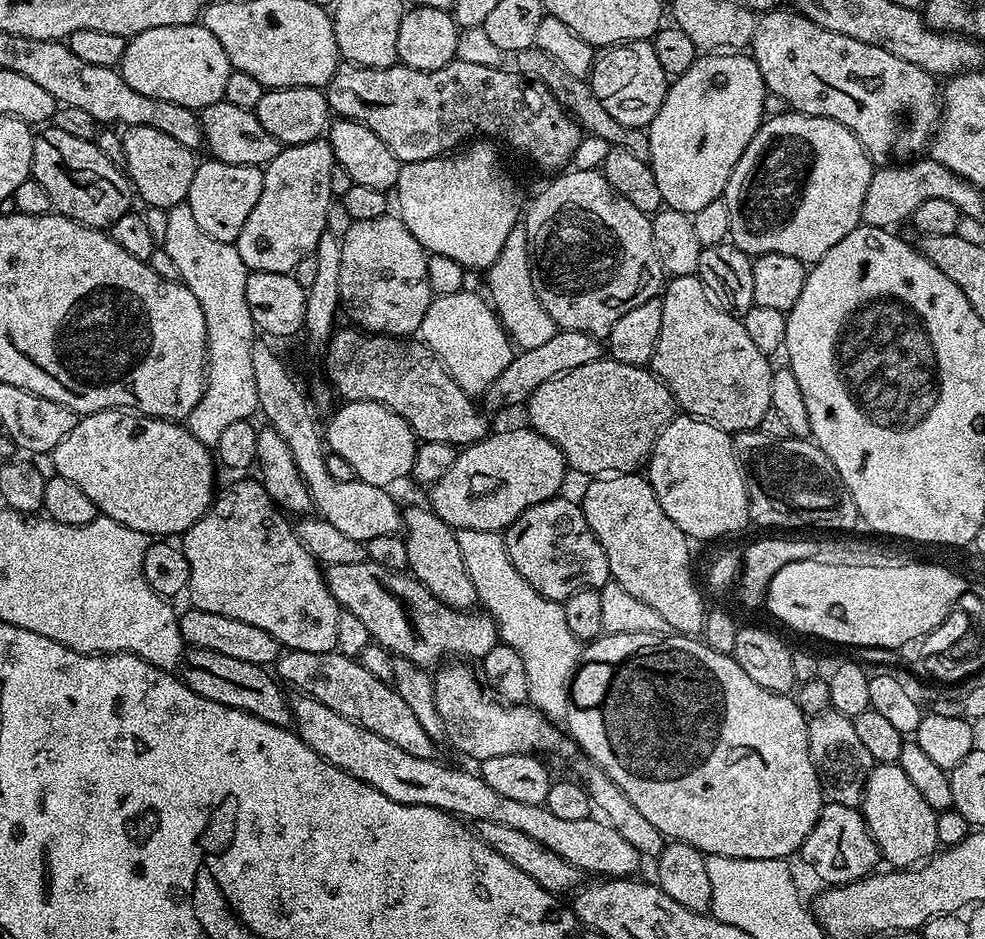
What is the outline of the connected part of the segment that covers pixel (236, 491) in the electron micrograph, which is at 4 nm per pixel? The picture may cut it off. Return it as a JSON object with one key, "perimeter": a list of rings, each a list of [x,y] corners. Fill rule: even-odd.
{"perimeter":[[[259,479],[240,480],[237,484],[230,485],[221,496],[219,493],[208,507],[207,514],[198,522],[194,522],[194,526],[190,526],[182,536],[182,547],[186,554],[186,562],[190,566],[190,578],[188,579],[186,592],[187,595],[192,595],[191,607],[210,610],[210,614],[222,614],[222,618],[238,618],[238,622],[250,622],[250,626],[258,626],[258,630],[266,630],[266,634],[273,636],[279,644],[288,650],[333,651],[338,638],[338,618],[342,609],[330,594],[328,584],[322,575],[321,565],[309,554],[306,546],[302,546],[302,542],[296,537],[295,527],[291,523],[288,525],[287,519],[289,520],[289,517],[277,508]]]}

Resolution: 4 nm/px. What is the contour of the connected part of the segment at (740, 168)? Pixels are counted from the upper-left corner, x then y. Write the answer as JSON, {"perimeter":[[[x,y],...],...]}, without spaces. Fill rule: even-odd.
{"perimeter":[[[784,110],[781,116],[769,115],[764,123],[760,125],[760,129],[754,134],[750,146],[746,146],[742,158],[738,158],[738,162],[734,166],[734,174],[730,174],[730,182],[726,186],[722,197],[730,210],[730,230],[728,235],[731,243],[742,249],[747,256],[753,258],[767,252],[770,254],[790,254],[790,258],[798,258],[806,266],[815,264],[817,260],[821,260],[824,257],[826,250],[831,250],[832,247],[838,246],[838,242],[842,242],[842,238],[846,238],[846,234],[850,234],[850,230],[860,227],[862,223],[860,218],[862,202],[866,202],[866,186],[870,186],[870,178],[873,171],[872,159],[866,154],[862,142],[858,142],[856,135],[846,126],[842,126],[842,122],[834,122],[834,118],[807,116],[801,112],[793,112],[791,110]]]}

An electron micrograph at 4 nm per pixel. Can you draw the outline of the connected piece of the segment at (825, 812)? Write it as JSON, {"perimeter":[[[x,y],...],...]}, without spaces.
{"perimeter":[[[825,803],[820,811],[818,822],[814,822],[814,830],[810,830],[798,856],[808,863],[809,870],[824,886],[853,884],[856,880],[863,880],[882,860],[880,848],[870,834],[861,809],[829,803]]]}

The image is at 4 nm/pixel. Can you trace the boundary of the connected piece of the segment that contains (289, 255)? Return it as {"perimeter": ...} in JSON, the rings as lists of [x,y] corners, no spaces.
{"perimeter":[[[327,139],[311,140],[305,144],[289,144],[281,147],[280,153],[263,165],[264,181],[262,194],[258,198],[254,210],[250,210],[250,218],[246,218],[242,226],[242,234],[236,239],[236,249],[249,272],[286,272],[291,274],[294,266],[302,262],[302,258],[313,255],[318,246],[318,238],[326,230],[326,214],[334,202],[330,190],[330,170],[333,166],[332,147]]]}

